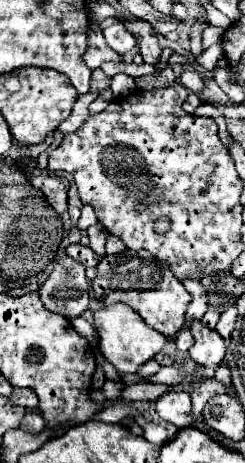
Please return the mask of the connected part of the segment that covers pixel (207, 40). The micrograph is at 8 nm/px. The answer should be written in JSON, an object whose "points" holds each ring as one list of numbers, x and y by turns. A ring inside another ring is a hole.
{"points":[[210,25,209,31,206,32,206,28,202,33,202,47,203,51,208,49,211,45,221,41,222,34,225,29]]}

